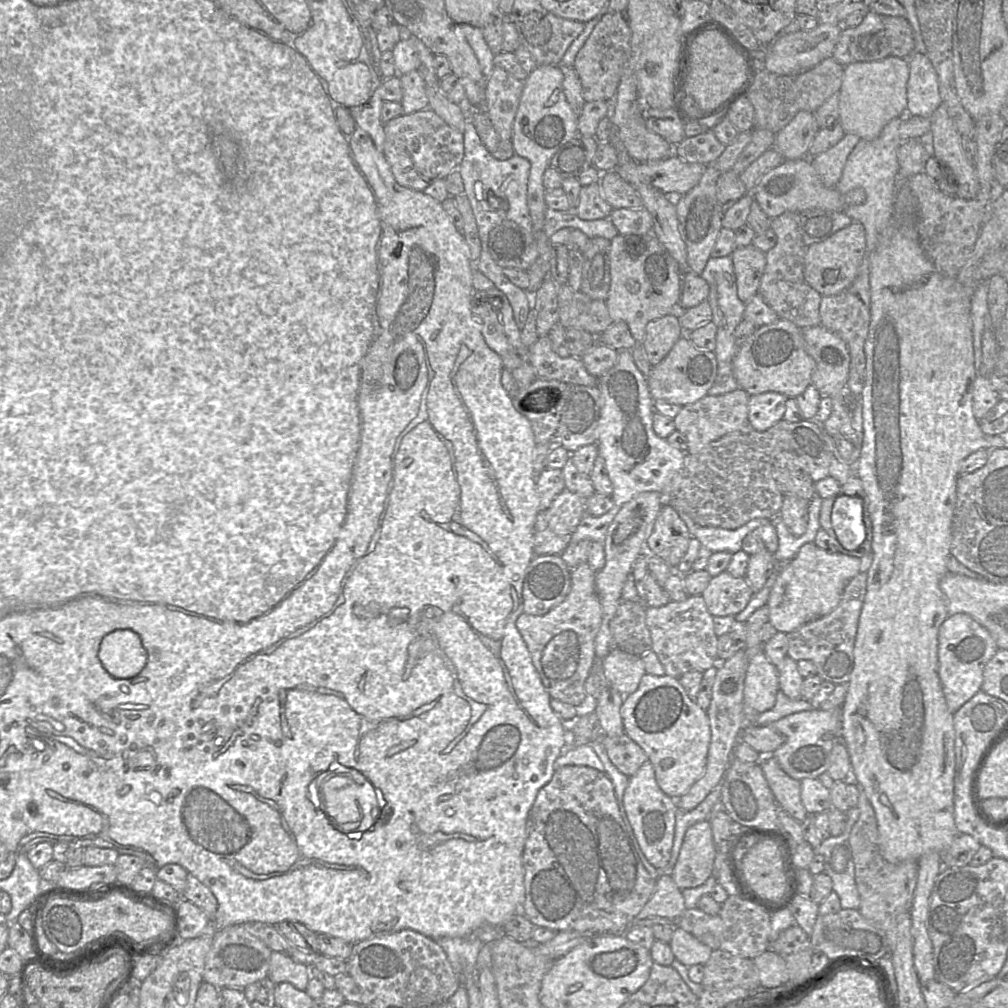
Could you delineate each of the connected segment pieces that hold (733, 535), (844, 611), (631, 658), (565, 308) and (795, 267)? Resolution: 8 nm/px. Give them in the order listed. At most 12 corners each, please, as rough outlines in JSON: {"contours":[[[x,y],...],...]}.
{"contours":[[[678,513],[692,537],[712,553],[741,550],[744,537],[772,519],[753,519],[737,529],[696,524]],[[867,573],[828,614],[788,633],[789,656],[847,684]],[[613,648],[601,661],[623,696],[646,674],[642,656]],[[559,285],[559,322],[594,336],[612,323],[605,301]],[[798,214],[771,220],[758,293],[780,319],[821,324]]]}

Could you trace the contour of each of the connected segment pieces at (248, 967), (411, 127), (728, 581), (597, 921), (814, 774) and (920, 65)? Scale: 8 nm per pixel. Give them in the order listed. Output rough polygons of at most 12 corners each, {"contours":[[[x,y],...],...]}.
{"contours":[[[231,925],[215,933],[203,981],[243,989],[268,976],[272,950]],[[430,108],[384,124],[396,182],[423,191],[458,170],[463,132]],[[723,571],[701,595],[713,617],[743,611],[753,594],[745,577]],[[557,768],[528,814],[521,913],[625,935],[657,882],[610,777]],[[814,708],[766,726],[771,755],[799,781],[816,779],[842,740],[840,709]],[[926,54],[904,59],[910,69],[906,111],[931,119],[942,104]]]}

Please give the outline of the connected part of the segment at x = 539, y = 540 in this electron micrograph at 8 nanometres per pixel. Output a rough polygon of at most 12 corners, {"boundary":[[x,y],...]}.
{"boundary":[[540,510],[534,534],[535,556],[560,555],[572,535],[557,535]]}

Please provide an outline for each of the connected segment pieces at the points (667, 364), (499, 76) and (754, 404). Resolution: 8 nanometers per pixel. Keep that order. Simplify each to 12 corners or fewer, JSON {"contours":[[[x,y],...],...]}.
{"contours":[[[687,334],[651,367],[653,400],[684,406],[715,381],[714,351]],[[496,66],[486,113],[501,141],[511,140],[523,82]],[[764,392],[748,400],[748,422],[763,432],[783,419],[788,397]]]}

